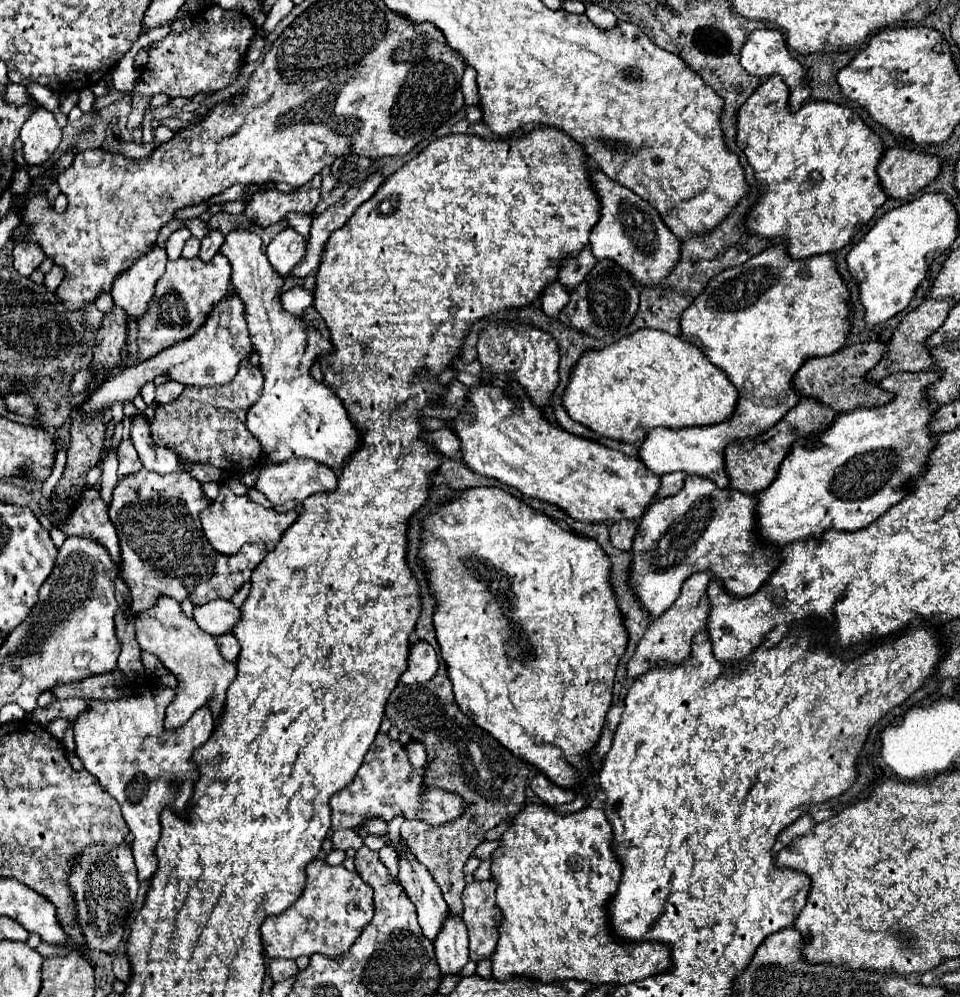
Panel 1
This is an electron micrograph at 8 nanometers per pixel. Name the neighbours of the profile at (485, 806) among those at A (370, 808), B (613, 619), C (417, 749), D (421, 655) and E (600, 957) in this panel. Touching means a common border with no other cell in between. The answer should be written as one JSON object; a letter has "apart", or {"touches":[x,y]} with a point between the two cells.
{"A":{"touches":[448,822]},"B":{"touches":[477,724]},"C":{"touches":[425,748]},"D":{"touches":[418,683]},"E":{"touches":[517,813]}}

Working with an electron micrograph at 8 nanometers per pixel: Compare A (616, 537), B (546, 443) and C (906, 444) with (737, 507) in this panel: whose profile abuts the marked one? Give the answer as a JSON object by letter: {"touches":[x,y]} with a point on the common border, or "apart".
{"A":{"touches":[634,536]},"B":{"touches":[645,509]},"C":{"touches":[756,517]}}

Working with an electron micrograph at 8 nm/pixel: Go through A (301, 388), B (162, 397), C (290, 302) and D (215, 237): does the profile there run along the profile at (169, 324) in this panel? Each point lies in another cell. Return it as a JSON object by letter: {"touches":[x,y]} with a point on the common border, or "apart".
{"A":{"touches":[230,268]},"B":"apart","C":"apart","D":{"touches":[208,261]}}

